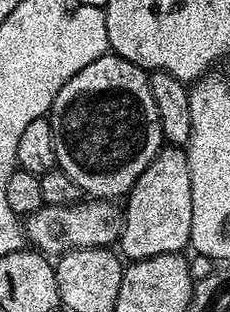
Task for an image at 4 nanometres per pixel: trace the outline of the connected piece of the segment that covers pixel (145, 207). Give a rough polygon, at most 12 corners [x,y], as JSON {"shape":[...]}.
{"shape":[[164,145],[126,195],[124,259],[186,251],[193,180]]}

